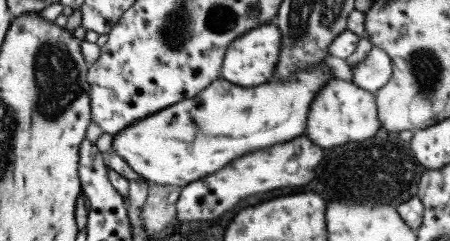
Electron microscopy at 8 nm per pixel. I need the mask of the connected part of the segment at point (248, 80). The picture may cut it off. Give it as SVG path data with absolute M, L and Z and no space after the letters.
M276 21L254 27L230 43L224 55L221 77L241 87L255 87L261 84L268 84L269 79L274 75L281 46L282 33Z

